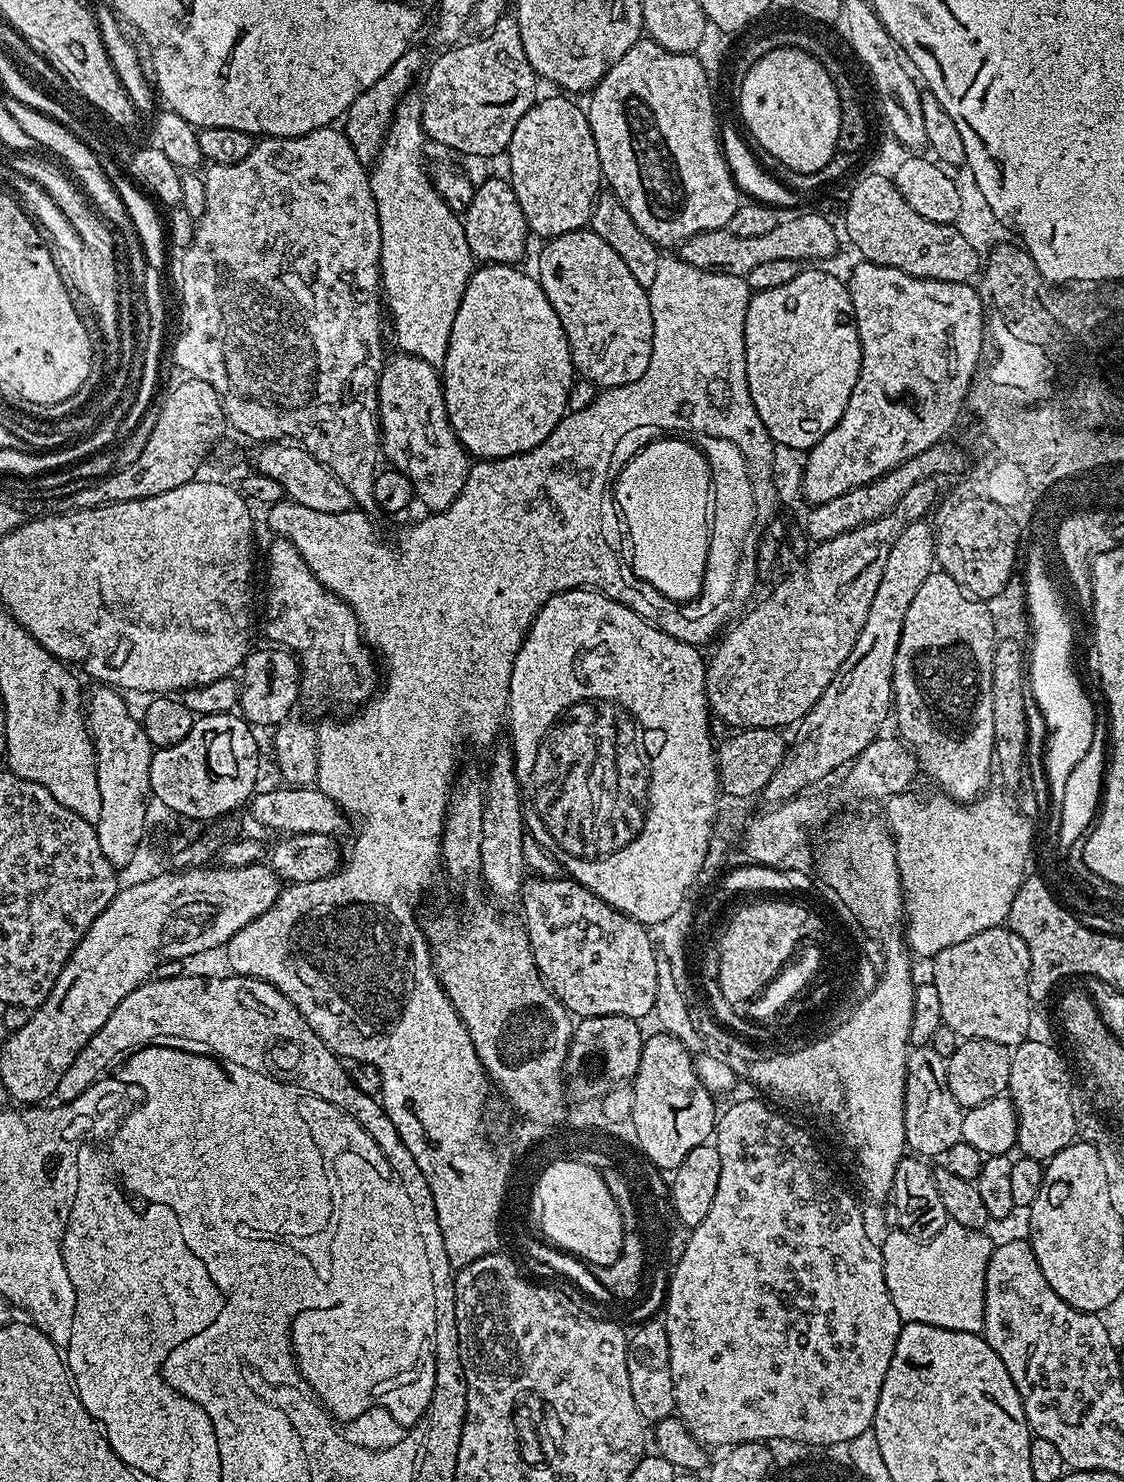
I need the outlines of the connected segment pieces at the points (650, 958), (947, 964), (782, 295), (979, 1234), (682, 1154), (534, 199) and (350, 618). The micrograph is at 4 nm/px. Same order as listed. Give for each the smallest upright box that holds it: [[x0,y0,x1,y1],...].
[[518,874,658,1021],[930,926,1034,1049],[744,270,860,450],[882,1222,994,1333],[630,1030,718,1170],[506,94,602,238],[264,538,378,708]]

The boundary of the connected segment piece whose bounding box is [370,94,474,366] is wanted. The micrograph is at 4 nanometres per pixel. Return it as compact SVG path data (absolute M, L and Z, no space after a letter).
M419 95L401 97L388 128L380 157L371 169L372 193L378 206L380 223L380 279L386 297L386 308L392 311L392 328L396 331L396 344L401 353L422 358L433 366L443 365L454 314L462 302L462 294L474 271L474 257L470 242L466 242L463 219L438 194L431 175L420 165L420 147L426 144L422 126L422 100Z

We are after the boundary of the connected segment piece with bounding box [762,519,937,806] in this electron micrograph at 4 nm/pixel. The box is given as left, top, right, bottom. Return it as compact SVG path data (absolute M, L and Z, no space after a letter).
M921 519L906 526L892 543L877 594L853 649L825 692L799 722L795 729L796 737L790 740L790 747L782 758L782 766L778 766L778 770L774 770L774 778L766 782L762 796L769 800L769 805L783 804L804 789L827 781L831 772L839 773L852 764L856 756L866 750L866 746L876 743L881 735L880 727L887 720L889 723L893 711L894 654L898 654L898 638L902 638L906 610L910 610L914 594L918 594L922 582L926 582L936 567L933 525Z

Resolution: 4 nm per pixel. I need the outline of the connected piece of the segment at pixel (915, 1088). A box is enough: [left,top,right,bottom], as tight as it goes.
[904,1048,965,1157]

